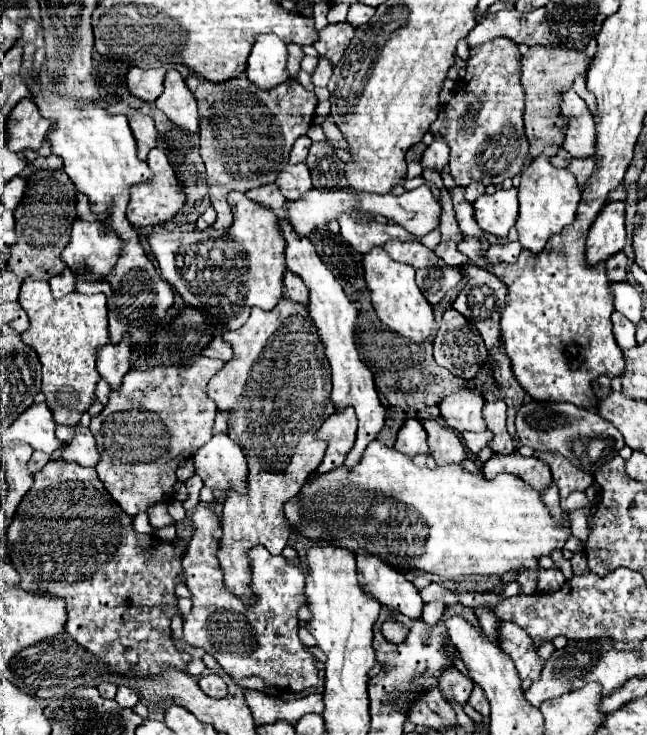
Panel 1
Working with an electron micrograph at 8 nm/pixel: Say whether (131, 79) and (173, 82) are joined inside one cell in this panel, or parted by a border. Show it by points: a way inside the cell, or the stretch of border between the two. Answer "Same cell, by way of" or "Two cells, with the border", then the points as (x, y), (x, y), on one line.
Two cells, with the border (155, 103), (155, 101), (162, 95), (164, 76), (170, 70), (179, 70), (185, 79)

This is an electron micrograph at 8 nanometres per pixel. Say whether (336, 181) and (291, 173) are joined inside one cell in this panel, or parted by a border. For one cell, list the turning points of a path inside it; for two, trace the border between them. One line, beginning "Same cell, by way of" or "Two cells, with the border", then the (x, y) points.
Two cells, with the border (305, 163), (306, 166), (308, 166), (308, 170), (310, 171), (311, 183), (313, 187)

